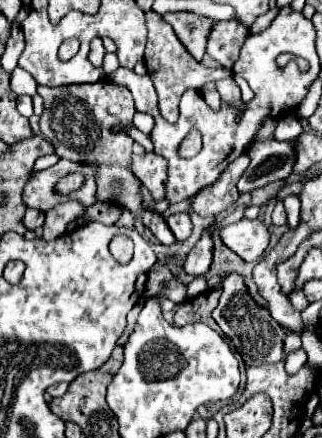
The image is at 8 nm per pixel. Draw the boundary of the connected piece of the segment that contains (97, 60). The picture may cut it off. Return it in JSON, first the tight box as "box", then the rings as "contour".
{"box":[89,38,105,66],"contour":[[[95,38],[95,40],[91,42],[91,52],[89,52],[89,60],[91,60],[91,64],[93,64],[93,66],[101,64],[101,62],[103,62],[103,56],[105,56],[103,42],[101,42],[99,38]]]}

